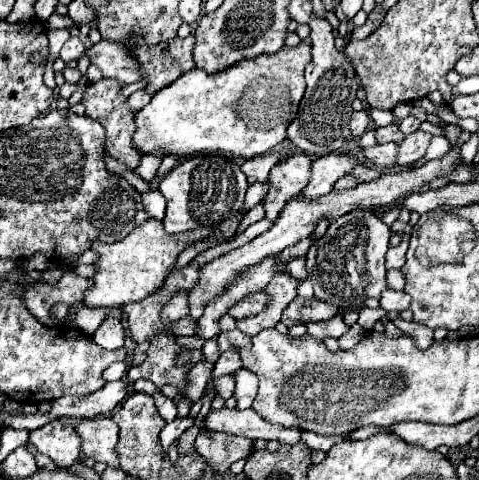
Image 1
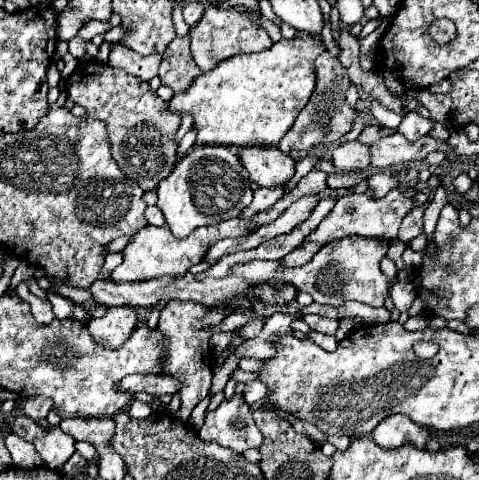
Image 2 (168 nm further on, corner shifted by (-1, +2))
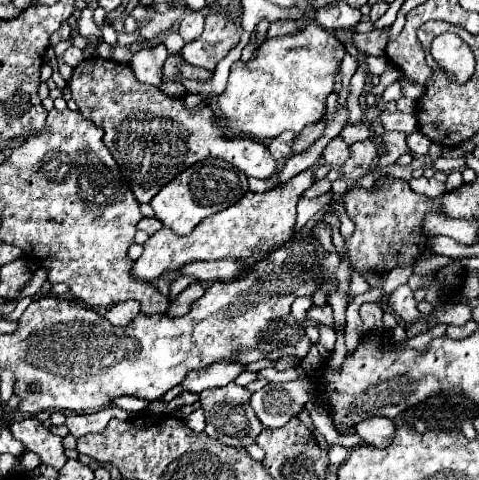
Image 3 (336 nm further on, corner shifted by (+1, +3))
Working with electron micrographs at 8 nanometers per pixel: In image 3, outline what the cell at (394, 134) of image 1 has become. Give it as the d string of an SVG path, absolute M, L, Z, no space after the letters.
M355 123L355 125L345 125L343 131L339 133L339 137L345 141L345 143L357 143L357 141L363 141L367 137L371 137L371 131L365 123Z

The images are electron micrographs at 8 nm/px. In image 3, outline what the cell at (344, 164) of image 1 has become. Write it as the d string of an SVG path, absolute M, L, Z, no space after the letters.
M307 169L293 179L263 191L263 193L245 193L237 205L231 205L229 209L223 209L221 213L207 217L201 221L201 225L185 237L175 235L169 227L163 227L155 235L151 235L145 243L143 255L133 265L133 275L141 281L153 283L165 269L177 269L177 265L187 265L189 261L211 261L211 259L247 259L249 255L261 251L267 253L271 249L277 249L285 241L289 241L295 233L295 221L297 221L297 201L299 197L313 185L313 169Z

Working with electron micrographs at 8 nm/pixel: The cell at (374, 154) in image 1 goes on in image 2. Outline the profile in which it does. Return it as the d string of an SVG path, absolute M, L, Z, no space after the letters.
M345 142L339 144L333 152L333 166L339 172L353 172L353 170L363 170L371 164L371 146L361 144L361 142Z

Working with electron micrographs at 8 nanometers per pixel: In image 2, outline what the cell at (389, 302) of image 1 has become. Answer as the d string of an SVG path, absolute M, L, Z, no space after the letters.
M403 280L403 282L395 282L389 290L391 294L391 300L395 304L397 310L401 312L407 312L415 300L415 286L409 282L409 280Z

